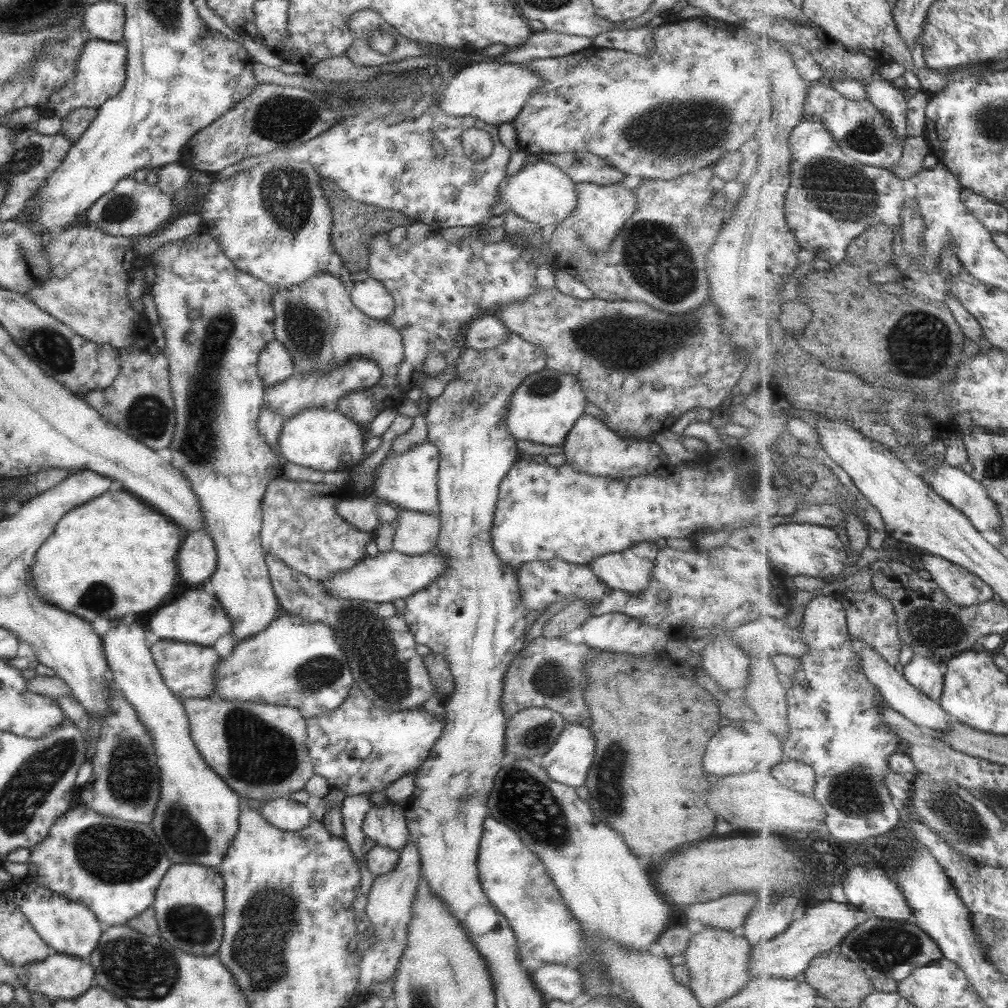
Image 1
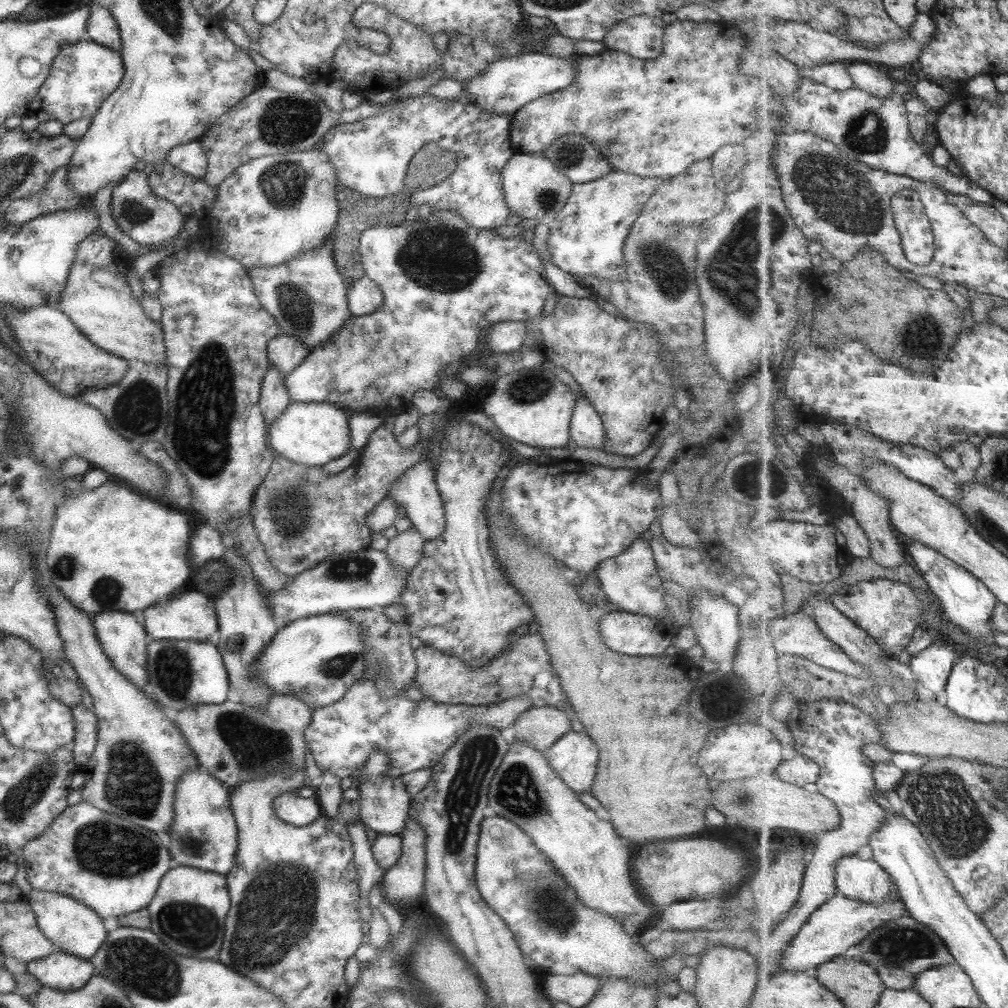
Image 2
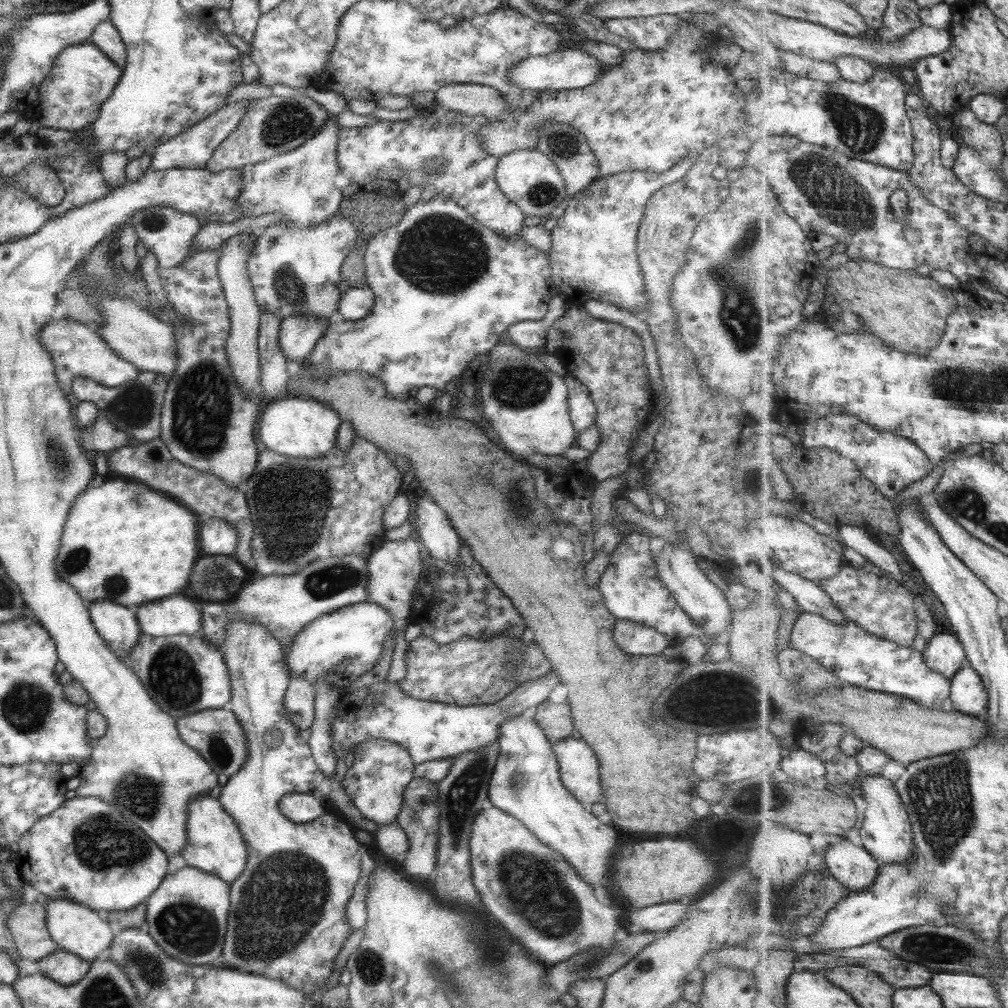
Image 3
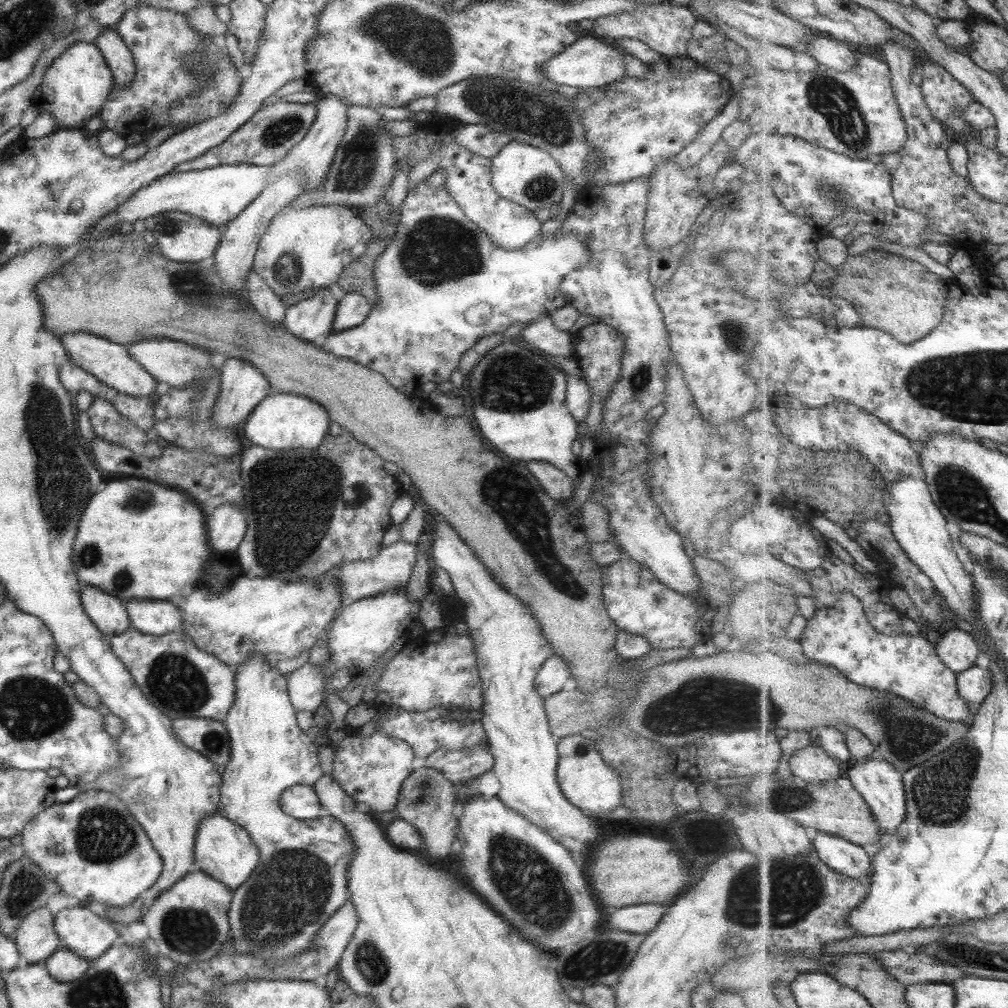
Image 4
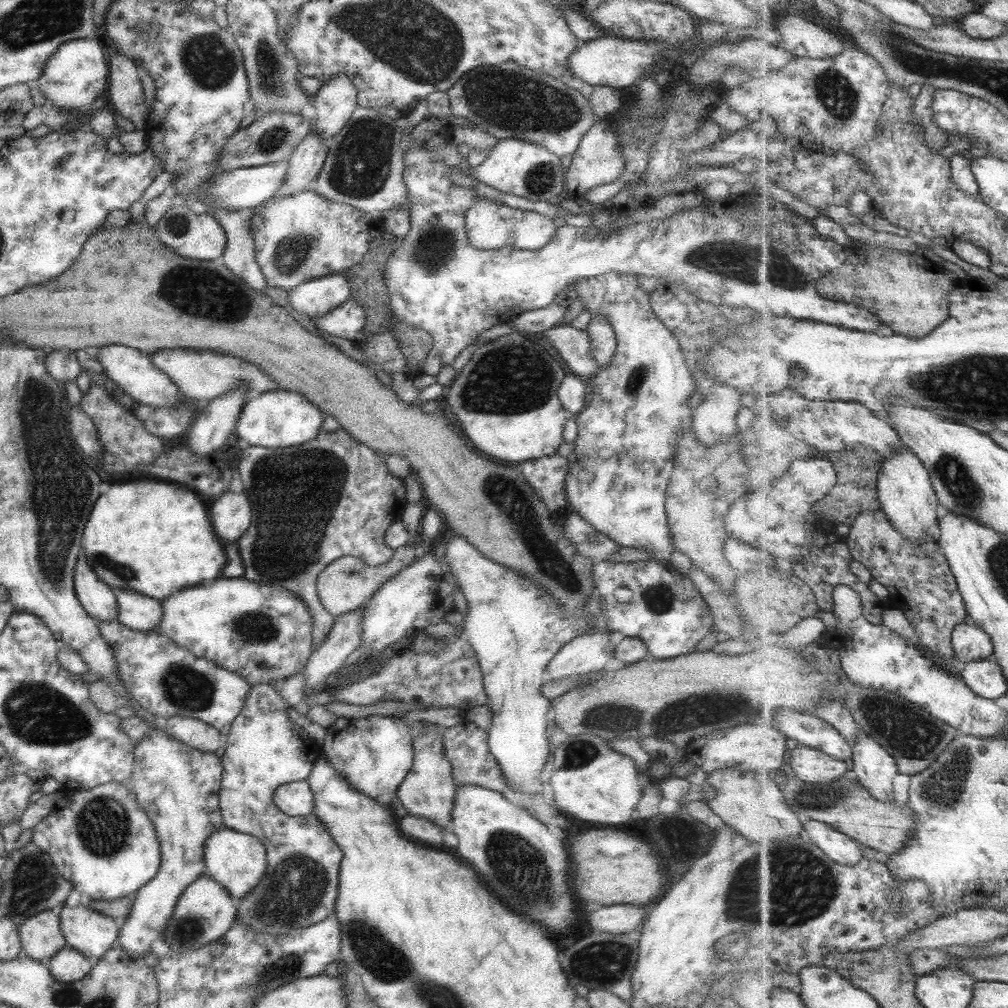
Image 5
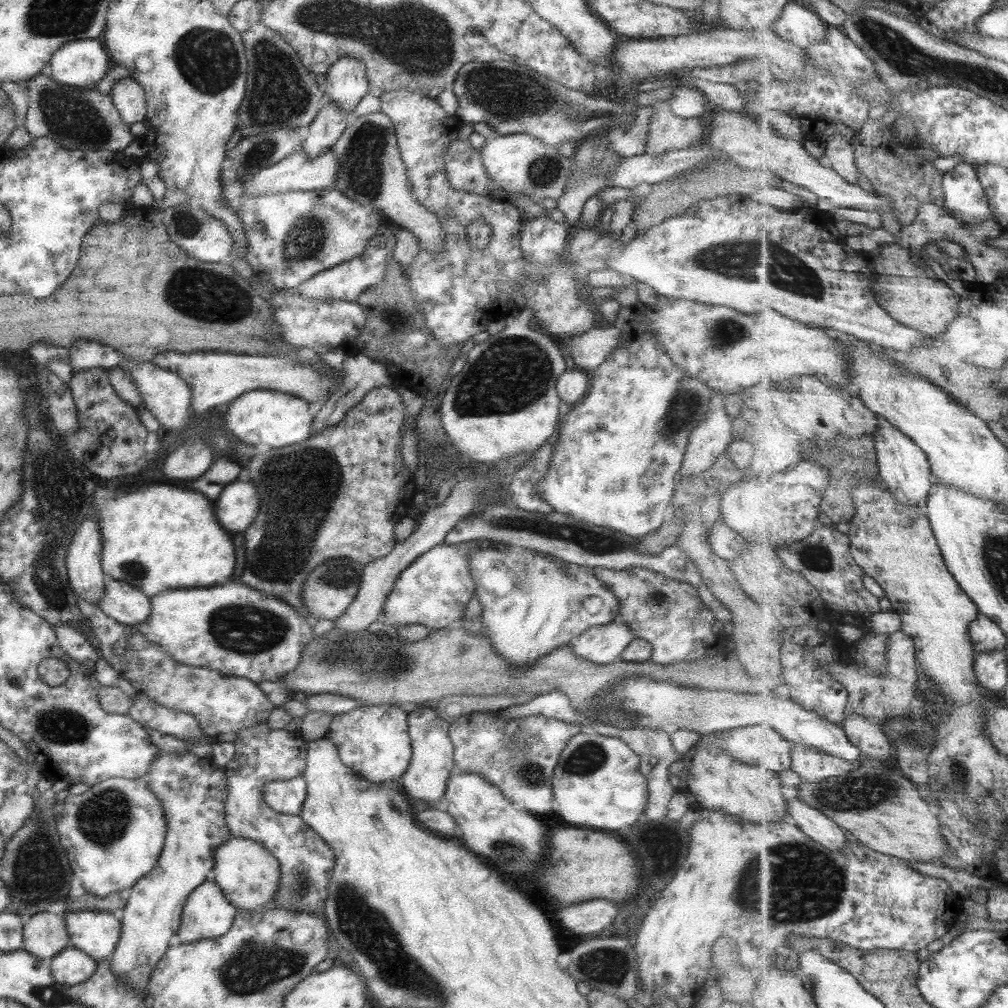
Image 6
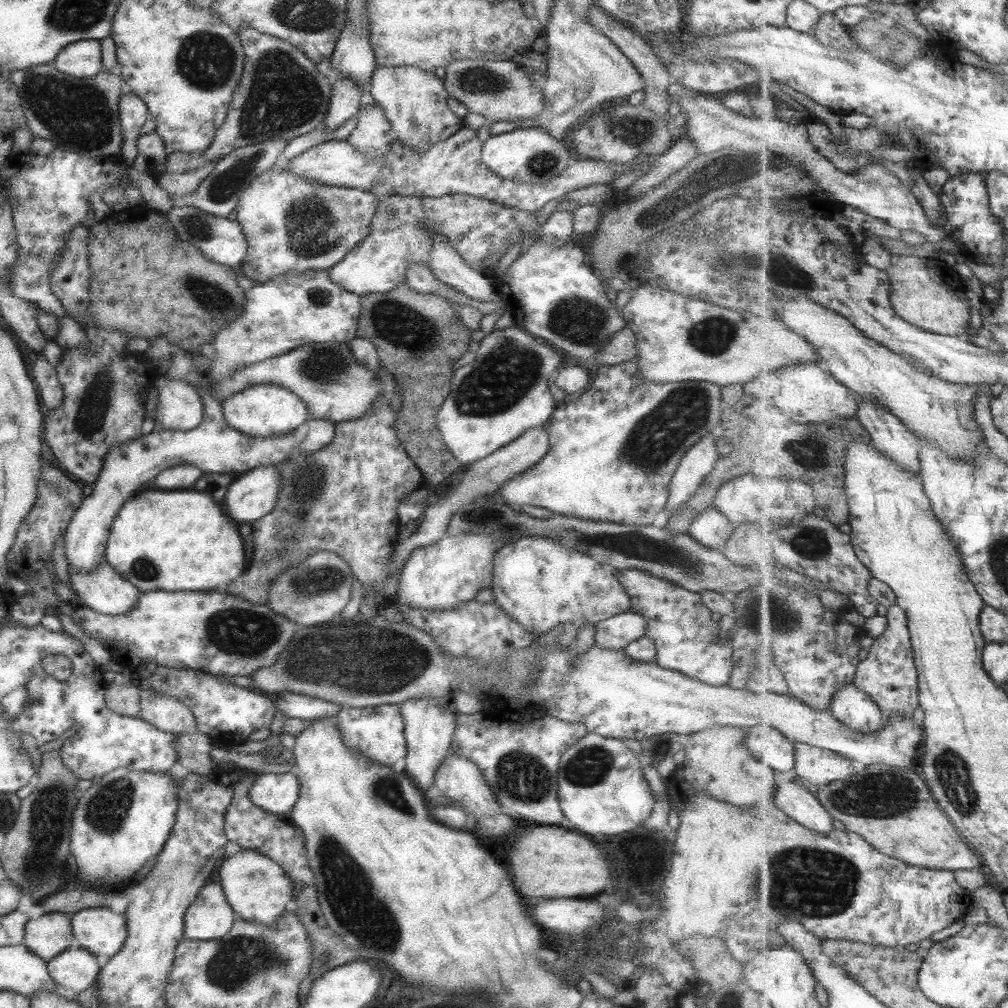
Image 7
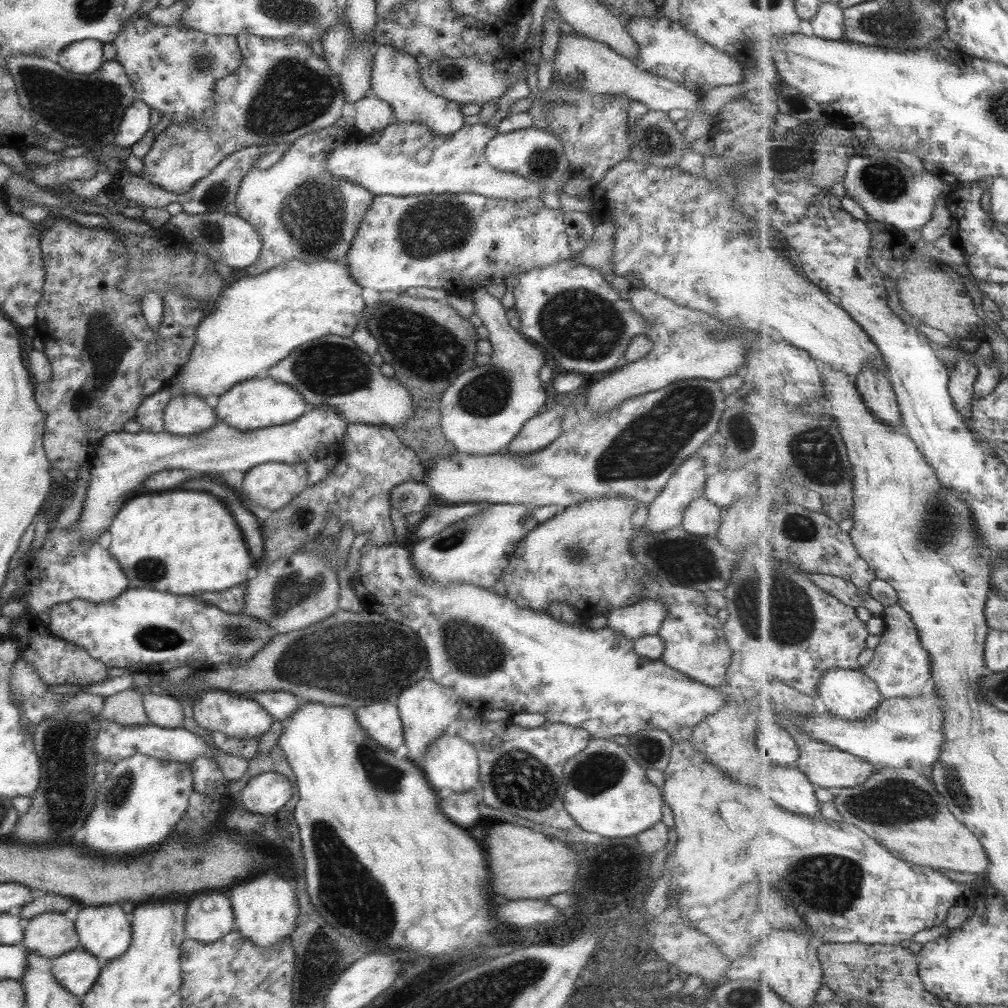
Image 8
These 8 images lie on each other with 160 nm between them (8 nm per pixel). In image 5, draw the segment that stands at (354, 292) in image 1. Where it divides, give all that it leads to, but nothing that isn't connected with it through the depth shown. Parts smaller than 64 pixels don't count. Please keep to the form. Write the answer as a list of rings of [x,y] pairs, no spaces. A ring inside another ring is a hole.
[[[349,299],[329,313],[317,319],[311,319],[311,323],[323,335],[351,340],[363,329],[364,311],[355,300]]]

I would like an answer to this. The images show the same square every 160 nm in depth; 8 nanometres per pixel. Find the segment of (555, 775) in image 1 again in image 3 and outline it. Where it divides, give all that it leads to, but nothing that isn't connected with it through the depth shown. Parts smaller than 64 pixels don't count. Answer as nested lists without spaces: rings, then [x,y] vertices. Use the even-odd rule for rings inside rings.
[[[567,737],[552,743],[561,785],[583,806],[602,802],[598,760],[581,739]]]

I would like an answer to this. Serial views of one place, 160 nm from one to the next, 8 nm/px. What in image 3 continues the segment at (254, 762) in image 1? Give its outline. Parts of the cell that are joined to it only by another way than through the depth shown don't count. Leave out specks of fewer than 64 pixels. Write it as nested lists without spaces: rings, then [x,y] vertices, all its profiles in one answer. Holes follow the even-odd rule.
[[[298,676],[291,677],[283,695],[283,708],[288,721],[297,729],[305,730],[311,726],[314,717],[314,687]],[[218,708],[193,712],[175,719],[179,738],[197,751],[221,780],[229,779],[245,763],[246,740],[233,713]]]

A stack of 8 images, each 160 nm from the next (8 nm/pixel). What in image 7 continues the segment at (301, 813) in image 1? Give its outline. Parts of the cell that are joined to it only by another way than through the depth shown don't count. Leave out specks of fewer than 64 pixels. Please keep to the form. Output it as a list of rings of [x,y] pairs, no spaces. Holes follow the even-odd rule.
[[[293,771],[256,775],[247,796],[257,808],[274,815],[288,815],[297,801],[299,784]]]

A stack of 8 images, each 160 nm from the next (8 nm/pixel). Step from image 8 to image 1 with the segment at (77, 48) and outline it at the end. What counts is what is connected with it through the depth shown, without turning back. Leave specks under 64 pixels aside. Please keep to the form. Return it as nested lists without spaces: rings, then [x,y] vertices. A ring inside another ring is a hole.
[[[99,39],[87,41],[78,56],[74,77],[63,87],[59,87],[45,104],[38,107],[41,108],[41,111],[45,110],[41,116],[53,116],[55,114],[57,118],[61,118],[74,108],[97,108],[107,99],[113,98],[121,91],[123,85],[125,61],[126,48],[121,42],[114,43]]]

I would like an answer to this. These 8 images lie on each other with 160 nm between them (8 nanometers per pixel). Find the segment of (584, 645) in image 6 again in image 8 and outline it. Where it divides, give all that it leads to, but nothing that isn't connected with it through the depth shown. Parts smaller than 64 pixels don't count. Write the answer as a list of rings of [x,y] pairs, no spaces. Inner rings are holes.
[[[639,600],[631,606],[612,609],[606,616],[606,626],[613,632],[635,640],[656,634],[664,617],[664,604],[658,600]]]

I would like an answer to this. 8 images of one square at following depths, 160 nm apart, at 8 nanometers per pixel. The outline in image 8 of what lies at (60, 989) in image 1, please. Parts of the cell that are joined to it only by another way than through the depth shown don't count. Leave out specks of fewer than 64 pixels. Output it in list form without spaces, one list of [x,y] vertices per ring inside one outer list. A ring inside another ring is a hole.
[[[81,948],[72,949],[50,961],[50,973],[73,996],[83,996],[93,986],[100,968],[100,961]]]

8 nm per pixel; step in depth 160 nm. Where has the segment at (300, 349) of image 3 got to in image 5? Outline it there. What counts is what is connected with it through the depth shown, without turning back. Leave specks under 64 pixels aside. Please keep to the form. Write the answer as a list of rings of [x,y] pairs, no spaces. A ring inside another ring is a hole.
[[[346,270],[297,283],[287,291],[288,304],[308,319],[317,319],[349,300],[349,282]]]

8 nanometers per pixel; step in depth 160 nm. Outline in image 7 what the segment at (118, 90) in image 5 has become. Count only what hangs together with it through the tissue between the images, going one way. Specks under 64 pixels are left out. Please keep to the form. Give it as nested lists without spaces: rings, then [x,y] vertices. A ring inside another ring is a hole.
[[[122,89],[118,100],[118,123],[122,132],[122,148],[120,149],[121,162],[131,166],[137,156],[134,142],[139,136],[139,128],[149,117],[145,103],[134,94]]]

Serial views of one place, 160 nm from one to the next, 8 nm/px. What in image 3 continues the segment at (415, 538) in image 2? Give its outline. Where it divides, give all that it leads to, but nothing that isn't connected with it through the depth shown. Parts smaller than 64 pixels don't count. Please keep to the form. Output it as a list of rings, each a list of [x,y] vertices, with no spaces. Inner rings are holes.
[[[405,537],[399,540],[386,540],[367,557],[366,595],[368,596],[368,601],[379,604],[381,608],[384,608],[389,613],[392,620],[392,628],[396,633],[390,667],[385,677],[385,680],[388,682],[396,683],[405,677],[407,666],[404,662],[404,654],[408,642],[404,640],[403,632],[410,614],[411,593],[419,578],[419,574],[421,574],[419,551],[422,549],[422,544],[417,540]]]

